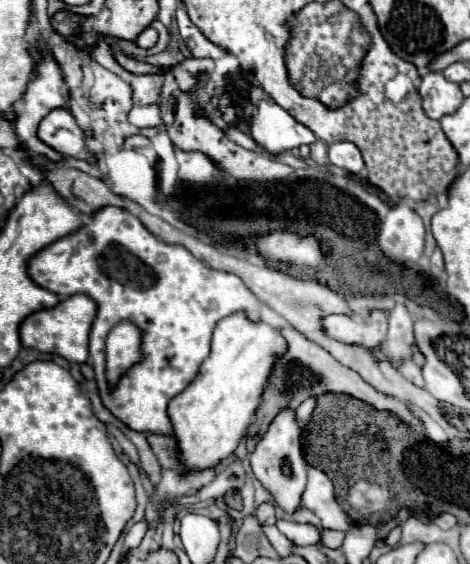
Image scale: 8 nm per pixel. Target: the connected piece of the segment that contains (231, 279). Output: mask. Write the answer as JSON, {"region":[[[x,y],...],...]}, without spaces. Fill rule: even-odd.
{"region":[[[99,208],[99,212],[93,212],[89,224],[33,254],[27,262],[27,272],[37,286],[47,288],[57,296],[65,298],[73,294],[85,294],[97,302],[97,316],[89,334],[89,354],[93,356],[95,380],[103,404],[129,428],[167,436],[171,434],[167,404],[195,378],[201,362],[209,356],[215,324],[239,310],[245,312],[249,320],[261,320],[261,310],[265,306],[253,292],[247,292],[247,286],[239,280],[239,276],[207,268],[183,246],[161,242],[123,208]],[[125,320],[133,322],[141,330],[141,360],[133,364],[115,386],[111,386],[105,376],[105,338],[115,324]]]}

